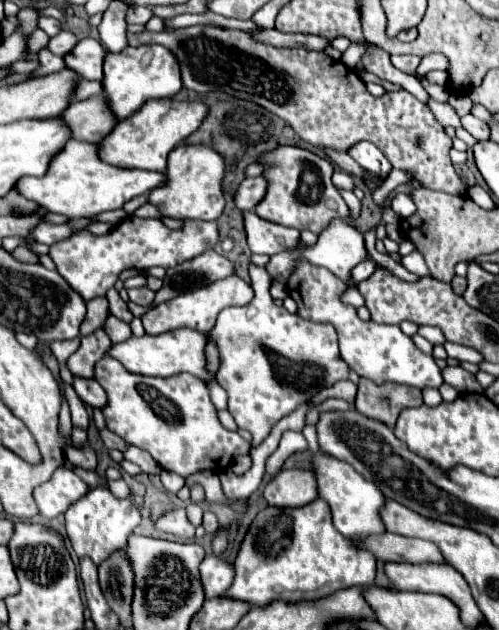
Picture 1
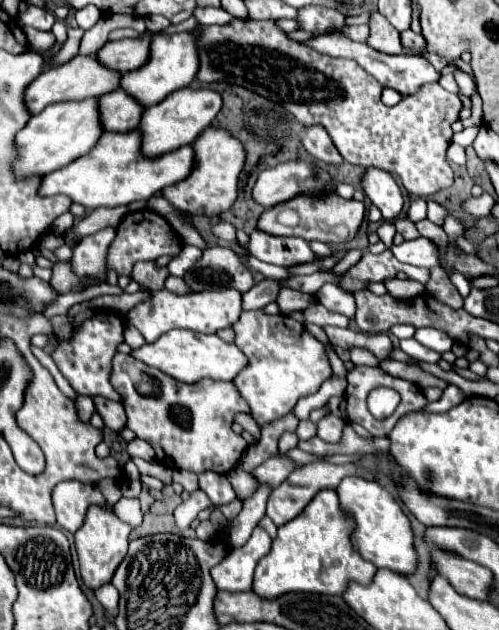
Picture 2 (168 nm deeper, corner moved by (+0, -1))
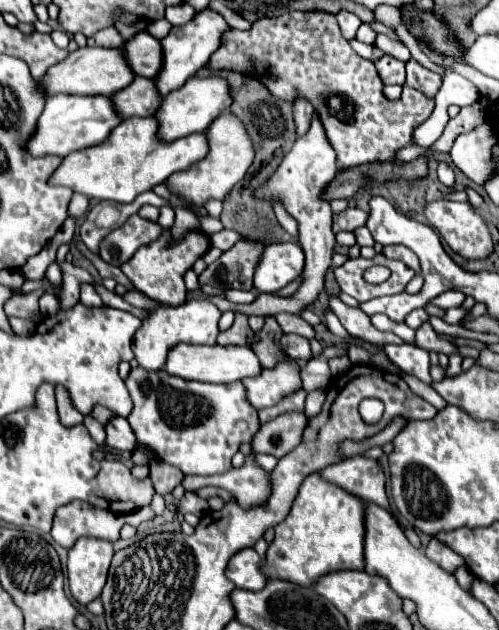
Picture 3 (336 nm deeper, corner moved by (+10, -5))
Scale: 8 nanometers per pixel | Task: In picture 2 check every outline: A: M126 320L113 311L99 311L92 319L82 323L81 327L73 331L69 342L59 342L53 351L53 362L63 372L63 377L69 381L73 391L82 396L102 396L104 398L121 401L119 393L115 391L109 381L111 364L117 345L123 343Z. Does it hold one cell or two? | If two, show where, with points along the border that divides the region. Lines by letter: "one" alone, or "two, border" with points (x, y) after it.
A: one

